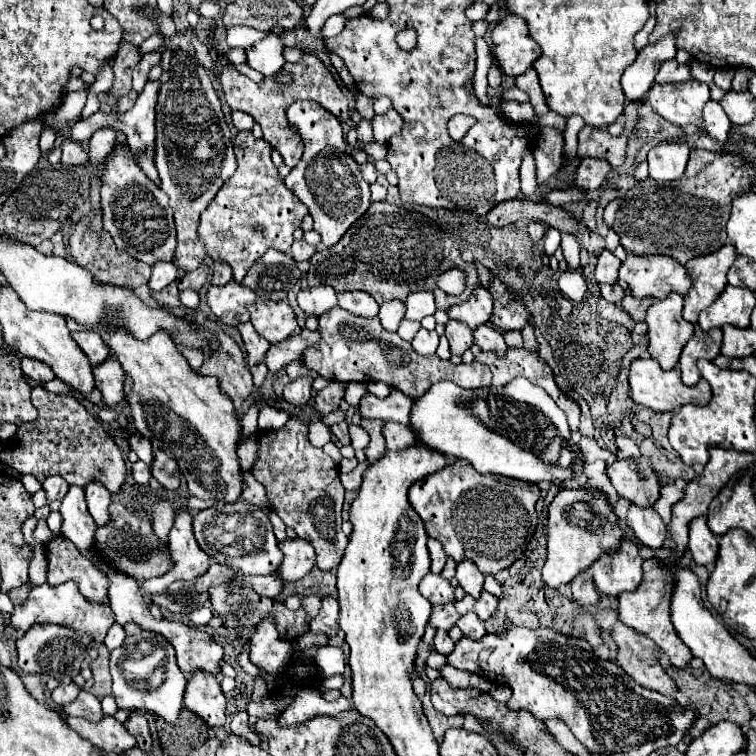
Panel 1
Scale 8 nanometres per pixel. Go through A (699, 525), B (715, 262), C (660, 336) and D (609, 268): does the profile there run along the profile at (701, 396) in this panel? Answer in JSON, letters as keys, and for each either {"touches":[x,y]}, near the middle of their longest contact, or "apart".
{"A":"apart","B":"apart","C":{"touches":[661,366]},"D":"apart"}

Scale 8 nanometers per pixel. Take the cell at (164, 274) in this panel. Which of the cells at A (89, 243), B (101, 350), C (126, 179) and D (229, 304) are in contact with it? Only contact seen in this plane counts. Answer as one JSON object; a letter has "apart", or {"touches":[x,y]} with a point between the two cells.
{"A":{"touches":[150,275]},"B":"apart","C":{"touches":[161,260]},"D":"apart"}

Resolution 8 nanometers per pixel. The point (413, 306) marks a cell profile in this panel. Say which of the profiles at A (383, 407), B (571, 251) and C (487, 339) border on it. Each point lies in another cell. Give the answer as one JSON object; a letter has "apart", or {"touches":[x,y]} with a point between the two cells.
{"A":"apart","B":"apart","C":"apart"}

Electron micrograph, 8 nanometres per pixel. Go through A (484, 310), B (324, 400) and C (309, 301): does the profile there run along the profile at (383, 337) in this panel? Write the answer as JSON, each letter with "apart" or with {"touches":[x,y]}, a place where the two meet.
{"A":"apart","B":{"touches":[337,380]},"C":{"touches":[328,311]}}

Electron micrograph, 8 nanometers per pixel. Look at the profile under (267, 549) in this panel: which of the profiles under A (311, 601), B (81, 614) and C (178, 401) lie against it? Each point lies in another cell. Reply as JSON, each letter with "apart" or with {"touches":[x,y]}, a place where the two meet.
{"A":"apart","B":"apart","C":{"touches":[230,502]}}

